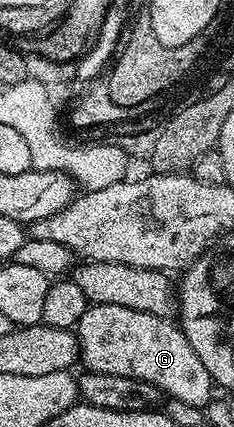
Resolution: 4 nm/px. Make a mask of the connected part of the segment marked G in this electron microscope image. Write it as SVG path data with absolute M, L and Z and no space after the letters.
M91 305L81 315L77 326L79 338L79 352L82 364L92 373L108 373L109 375L121 375L141 379L145 383L155 385L164 395L172 401L189 403L189 407L197 407L206 410L211 396L217 392L215 380L205 371L205 363L197 359L197 351L189 347L189 339L185 339L183 330L174 320L165 317L154 317L151 313L133 311L129 307L117 307L116 305Z

